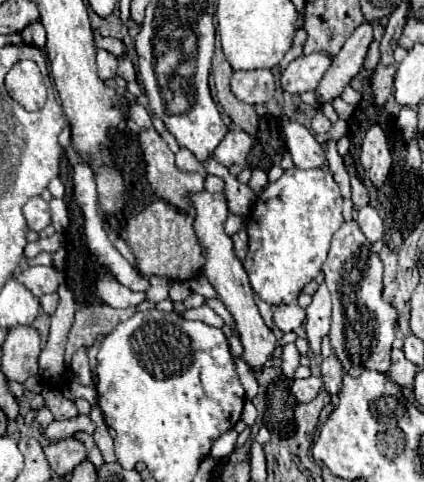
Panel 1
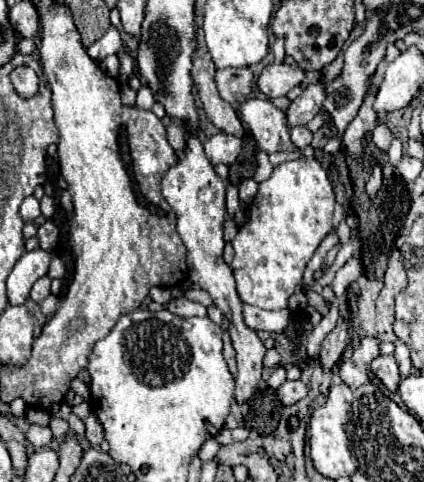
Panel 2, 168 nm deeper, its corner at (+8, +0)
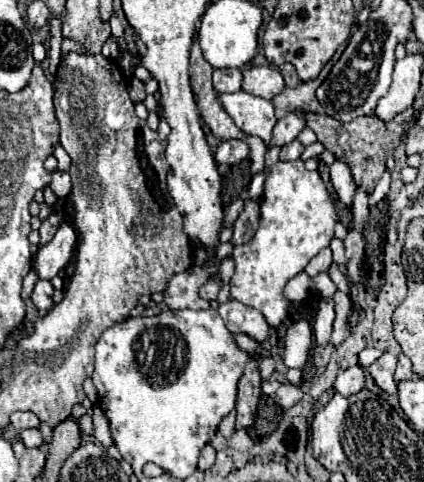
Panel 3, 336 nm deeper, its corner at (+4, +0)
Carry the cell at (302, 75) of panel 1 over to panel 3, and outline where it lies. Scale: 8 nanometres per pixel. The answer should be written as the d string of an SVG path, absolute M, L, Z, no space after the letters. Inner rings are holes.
M262 65L262 67L252 67L244 71L244 91L262 97L262 99L272 99L284 91L286 83L282 73L276 67Z

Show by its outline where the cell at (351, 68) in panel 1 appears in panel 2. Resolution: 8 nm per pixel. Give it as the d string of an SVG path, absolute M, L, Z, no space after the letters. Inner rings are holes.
M312 83L308 89L302 91L300 97L296 97L290 107L286 109L286 123L288 127L306 125L314 115L320 113L324 101L324 83Z

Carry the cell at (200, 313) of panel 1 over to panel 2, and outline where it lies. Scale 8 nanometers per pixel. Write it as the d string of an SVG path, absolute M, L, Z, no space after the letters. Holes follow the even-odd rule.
M172 297L170 303L166 305L168 311L172 311L178 317L204 317L206 315L206 307L200 303L194 303L186 297Z

